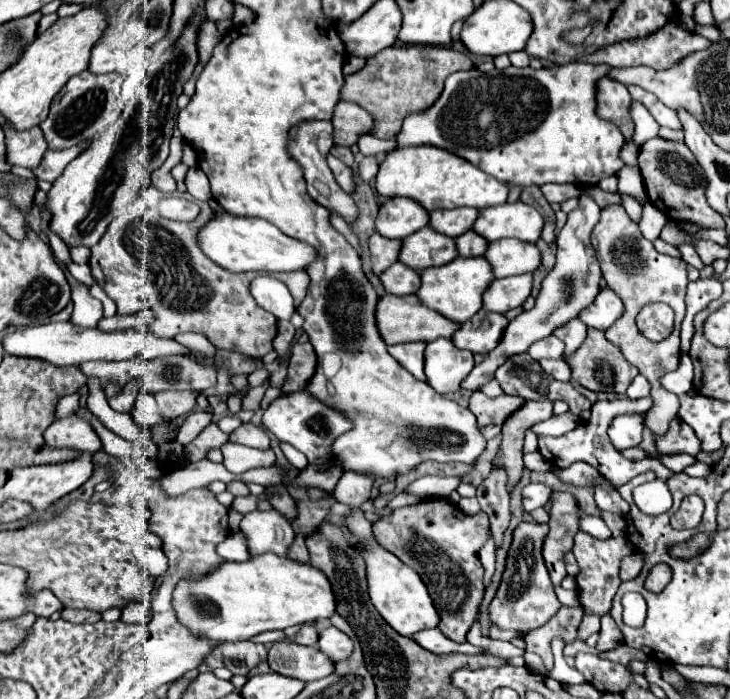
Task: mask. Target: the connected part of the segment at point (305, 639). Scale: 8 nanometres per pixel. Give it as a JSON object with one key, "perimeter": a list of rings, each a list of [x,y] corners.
{"perimeter":[[[303,625],[299,629],[299,633],[295,635],[295,641],[299,645],[317,645],[319,641],[319,631],[315,629],[315,625]]]}

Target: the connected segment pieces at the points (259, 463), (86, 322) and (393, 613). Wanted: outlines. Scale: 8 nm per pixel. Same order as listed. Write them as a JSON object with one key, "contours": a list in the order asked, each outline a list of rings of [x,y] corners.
{"contours":[[[[227,443],[223,445],[223,465],[227,467],[227,471],[239,475],[245,473],[249,469],[257,469],[257,467],[271,467],[275,463],[275,453],[271,449],[267,451],[259,451],[259,449],[251,449],[245,445],[237,445],[237,443]]],[[[77,283],[71,287],[71,297],[75,303],[73,309],[73,317],[71,321],[75,325],[83,325],[83,327],[97,327],[97,321],[103,317],[103,307],[101,303],[89,295],[89,287],[83,283]]],[[[355,511],[347,515],[347,527],[349,531],[359,539],[359,543],[365,547],[363,557],[367,561],[367,583],[369,583],[369,597],[379,611],[379,615],[403,637],[411,637],[417,631],[431,629],[439,625],[439,613],[433,605],[433,599],[429,597],[429,591],[421,577],[407,565],[403,565],[393,553],[385,551],[381,545],[375,543],[371,537],[371,523],[365,519],[361,511]]]]}

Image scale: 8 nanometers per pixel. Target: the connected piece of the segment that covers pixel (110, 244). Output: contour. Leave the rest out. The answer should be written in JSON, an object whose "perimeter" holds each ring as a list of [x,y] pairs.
{"perimeter":[[[157,189],[143,191],[135,203],[119,213],[101,241],[91,247],[89,267],[95,281],[103,285],[105,293],[115,301],[119,315],[151,309],[155,313],[151,323],[153,333],[159,337],[173,339],[179,333],[193,331],[205,335],[215,347],[241,351],[253,359],[261,359],[273,349],[277,319],[261,309],[249,293],[249,283],[259,273],[231,273],[201,251],[197,233],[213,219],[207,201],[197,201],[189,197],[189,193],[181,193],[181,197],[197,203],[201,213],[191,223],[179,223],[153,211],[153,201],[161,197],[163,193]]]}

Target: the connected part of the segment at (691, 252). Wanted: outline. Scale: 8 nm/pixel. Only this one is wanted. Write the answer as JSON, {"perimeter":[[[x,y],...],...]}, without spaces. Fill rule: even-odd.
{"perimeter":[[[683,245],[683,249],[679,249],[681,251],[681,255],[683,255],[683,259],[689,263],[689,265],[693,265],[695,269],[703,269],[703,263],[701,263],[701,259],[699,259],[699,255],[695,253],[695,249],[691,249],[691,245]]]}

